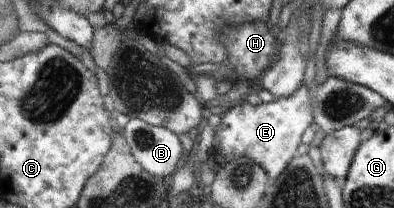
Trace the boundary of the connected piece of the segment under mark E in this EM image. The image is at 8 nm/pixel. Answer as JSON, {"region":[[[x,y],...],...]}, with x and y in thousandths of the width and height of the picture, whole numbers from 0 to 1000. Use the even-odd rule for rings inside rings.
{"region":[[[774,399],[728,476],[701,476],[685,495],[640,505],[632,490],[589,514],[563,563],[546,630],[551,712],[543,731],[571,774],[627,755],[650,774],[680,832],[680,870],[698,870],[734,803],[734,774],[751,750],[764,688],[764,649],[784,606],[794,606],[799,548],[789,457]]]}

